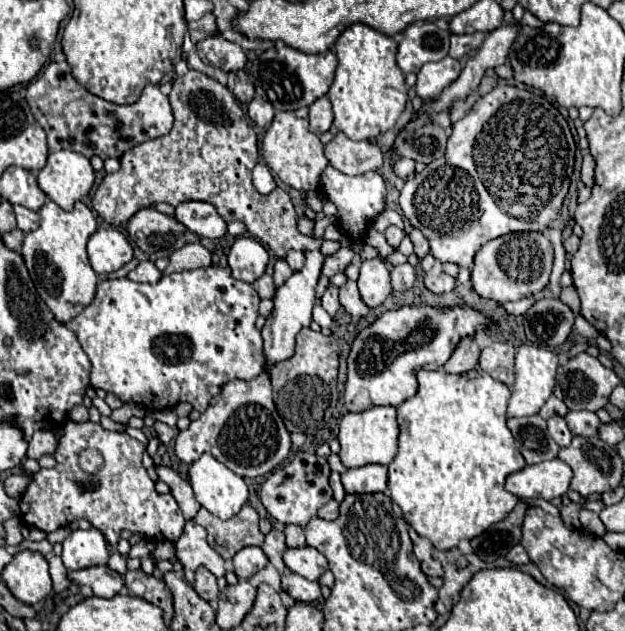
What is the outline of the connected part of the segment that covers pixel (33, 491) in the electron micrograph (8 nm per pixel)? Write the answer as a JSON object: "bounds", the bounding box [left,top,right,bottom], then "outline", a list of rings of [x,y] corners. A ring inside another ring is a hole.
{"bounds":[20,422,184,544],"outline":[[[68,422],[64,430],[64,436],[58,440],[58,450],[54,452],[54,468],[40,468],[34,474],[22,470],[30,476],[28,488],[20,498],[20,520],[26,526],[34,526],[48,534],[66,524],[88,520],[106,536],[110,544],[120,540],[122,530],[130,530],[152,540],[166,538],[176,542],[180,538],[184,530],[184,516],[172,494],[160,496],[154,490],[154,482],[142,466],[142,442],[124,432],[104,430],[94,422]],[[82,450],[98,450],[102,454],[104,464],[96,474],[86,474],[78,466],[78,456]]]}

